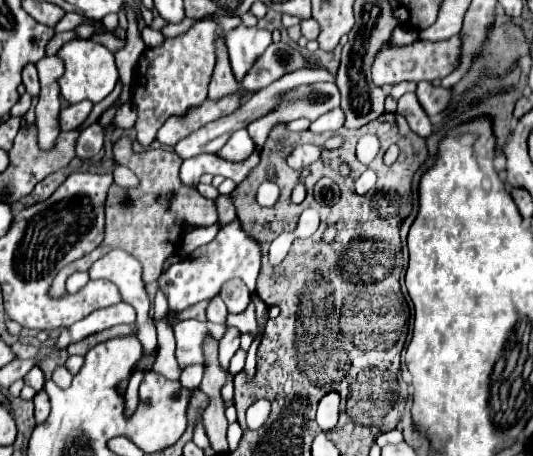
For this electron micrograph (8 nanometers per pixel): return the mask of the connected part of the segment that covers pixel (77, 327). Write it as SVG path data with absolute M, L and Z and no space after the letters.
M119 303L119 305L111 305L107 309L99 309L99 311L91 313L89 317L85 317L83 321L77 321L75 325L63 329L61 335L57 337L53 349L65 349L71 343L77 343L89 335L95 335L103 329L109 329L109 327L121 325L121 323L135 323L135 309L131 309L131 305Z

